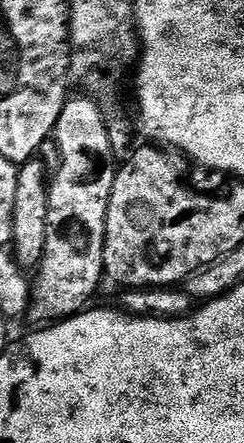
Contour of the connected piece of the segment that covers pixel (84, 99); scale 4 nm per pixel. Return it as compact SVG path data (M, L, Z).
M78 95L79 97L72 96L66 103L65 107L61 111L61 119L57 119L57 127L55 128L53 134L53 145L56 145L59 148L59 170L54 170L53 178L49 183L49 231L45 231L45 251L47 254L43 257L42 263L37 266L37 272L34 274L36 277L33 277L33 288L31 290L31 304L29 306L29 317L32 317L33 320L39 321L35 323L54 323L57 321L64 321L66 317L73 317L76 313L82 313L84 309L88 308L92 304L91 296L99 289L99 284L104 284L105 274L103 272L103 260L105 259L105 227L107 226L107 216L109 215L109 199L113 195L113 183L115 182L115 175L117 172L117 157L116 150L111 147L111 140L109 139L109 131L107 130L107 117L105 116L104 110L100 109L99 102L91 100L90 97L86 95Z

